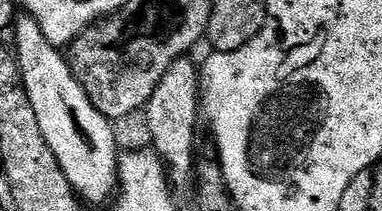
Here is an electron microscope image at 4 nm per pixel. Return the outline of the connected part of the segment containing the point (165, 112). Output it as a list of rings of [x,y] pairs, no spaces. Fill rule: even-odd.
[[[191,57],[179,58],[166,71],[166,76],[158,80],[154,96],[144,107],[143,112],[150,124],[151,149],[164,161],[168,181],[173,191],[191,191],[194,186],[194,171],[198,157],[196,146],[196,121],[201,121],[200,113],[200,72]]]

